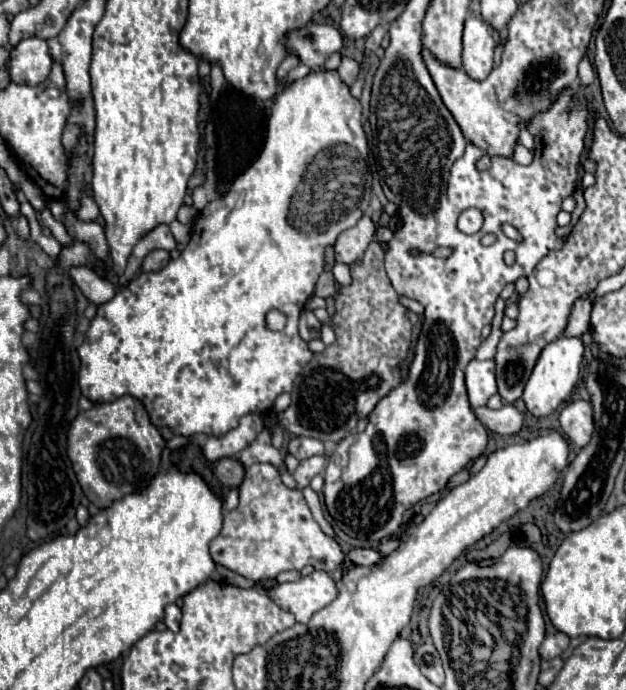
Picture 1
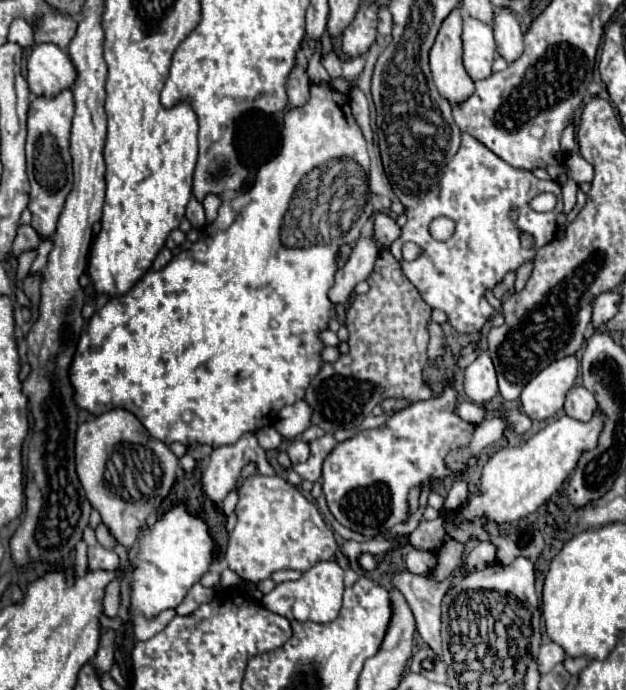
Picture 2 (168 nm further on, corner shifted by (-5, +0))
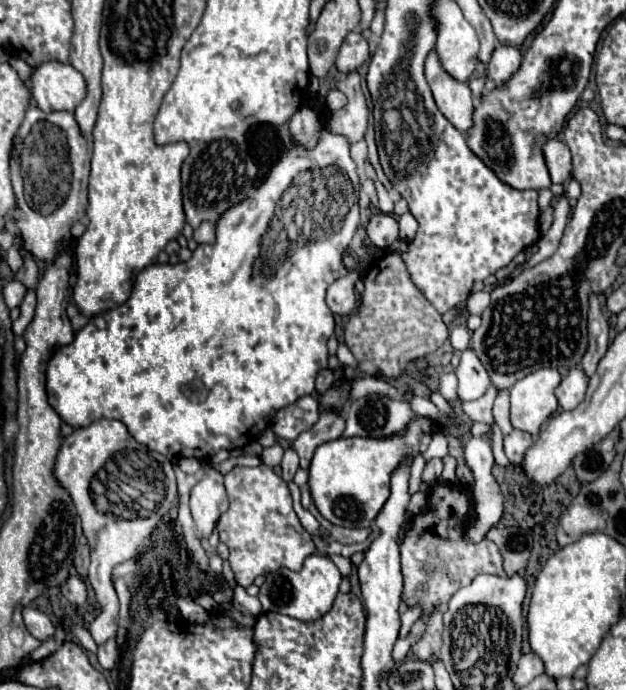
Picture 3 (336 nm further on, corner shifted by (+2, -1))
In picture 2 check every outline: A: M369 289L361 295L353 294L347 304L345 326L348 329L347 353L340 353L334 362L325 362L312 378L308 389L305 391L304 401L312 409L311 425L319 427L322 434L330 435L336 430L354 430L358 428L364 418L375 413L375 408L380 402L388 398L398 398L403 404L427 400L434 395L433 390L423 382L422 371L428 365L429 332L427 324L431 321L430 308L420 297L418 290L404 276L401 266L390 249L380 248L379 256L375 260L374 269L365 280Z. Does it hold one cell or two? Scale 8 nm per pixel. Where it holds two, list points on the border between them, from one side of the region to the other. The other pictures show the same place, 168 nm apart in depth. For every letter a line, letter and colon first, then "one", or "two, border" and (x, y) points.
A: one

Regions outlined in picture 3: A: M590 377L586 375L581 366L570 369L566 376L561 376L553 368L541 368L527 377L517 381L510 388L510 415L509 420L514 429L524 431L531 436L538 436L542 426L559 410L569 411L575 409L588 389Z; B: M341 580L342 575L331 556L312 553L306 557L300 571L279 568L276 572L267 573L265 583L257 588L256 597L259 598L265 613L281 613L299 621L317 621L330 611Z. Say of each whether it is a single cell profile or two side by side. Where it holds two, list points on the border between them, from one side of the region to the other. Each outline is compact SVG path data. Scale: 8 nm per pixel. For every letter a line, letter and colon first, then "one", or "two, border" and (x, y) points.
A: two, border (562, 376), (553, 391), (559, 409)
B: one

